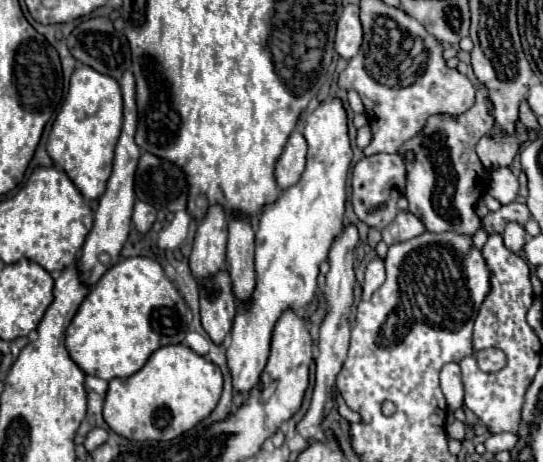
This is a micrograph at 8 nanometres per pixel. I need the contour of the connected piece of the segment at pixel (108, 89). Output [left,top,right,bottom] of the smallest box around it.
[47,65,123,199]

